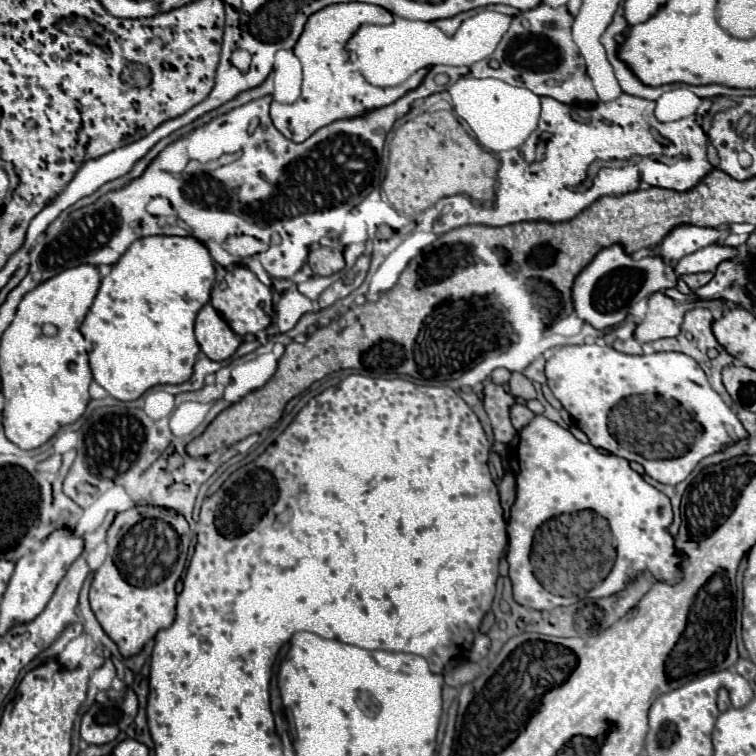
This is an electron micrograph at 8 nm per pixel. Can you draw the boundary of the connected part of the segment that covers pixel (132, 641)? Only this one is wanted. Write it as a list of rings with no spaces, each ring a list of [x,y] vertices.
[[[132,508],[120,512],[110,526],[108,556],[94,572],[90,606],[124,658],[140,652],[146,640],[174,622],[176,582],[186,566],[190,536],[184,516],[168,508]]]

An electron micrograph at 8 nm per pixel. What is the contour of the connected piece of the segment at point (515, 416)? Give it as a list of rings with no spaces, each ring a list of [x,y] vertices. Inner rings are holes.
[[[514,404],[510,408],[510,420],[512,420],[512,426],[516,430],[522,430],[532,418],[534,418],[534,414],[526,406],[522,406],[522,404]]]

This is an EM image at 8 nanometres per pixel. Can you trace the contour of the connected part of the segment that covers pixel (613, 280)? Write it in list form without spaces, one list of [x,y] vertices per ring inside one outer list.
[[[614,244],[598,252],[590,266],[586,266],[586,270],[582,270],[582,274],[578,274],[578,278],[574,280],[574,310],[584,322],[592,324],[598,330],[606,330],[620,324],[628,316],[634,302],[640,302],[656,292],[674,288],[676,280],[678,276],[674,268],[660,256],[646,256],[642,260],[634,260],[624,250],[624,246]]]

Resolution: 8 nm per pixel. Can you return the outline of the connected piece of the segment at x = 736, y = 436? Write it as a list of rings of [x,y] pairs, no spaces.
[[[560,346],[546,362],[546,378],[592,446],[642,464],[646,474],[662,484],[680,484],[702,458],[748,438],[738,416],[708,384],[704,370],[680,352],[628,356],[612,346]]]

